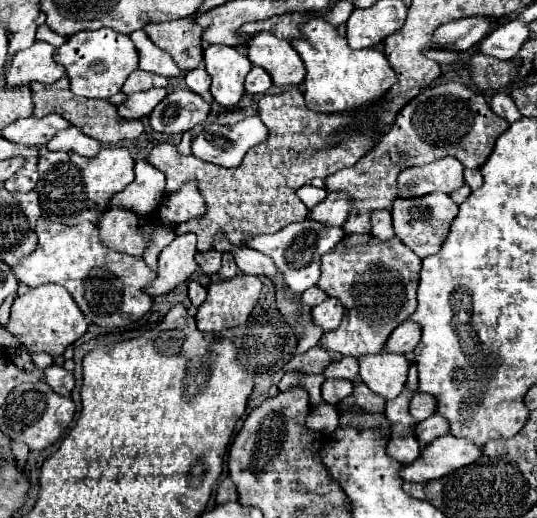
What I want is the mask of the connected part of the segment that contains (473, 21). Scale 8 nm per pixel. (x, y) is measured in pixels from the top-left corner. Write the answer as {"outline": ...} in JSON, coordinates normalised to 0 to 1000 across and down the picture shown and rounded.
{"outline":[[[881,31],[881,35],[862,35],[862,39],[844,39],[836,46],[825,46],[810,62],[810,89],[829,93],[829,97],[873,97],[881,85],[888,85],[911,54],[918,54],[922,42],[899,35],[899,31]]]}

